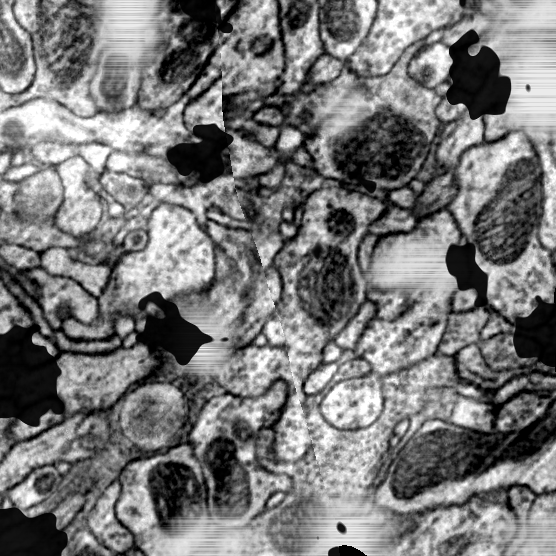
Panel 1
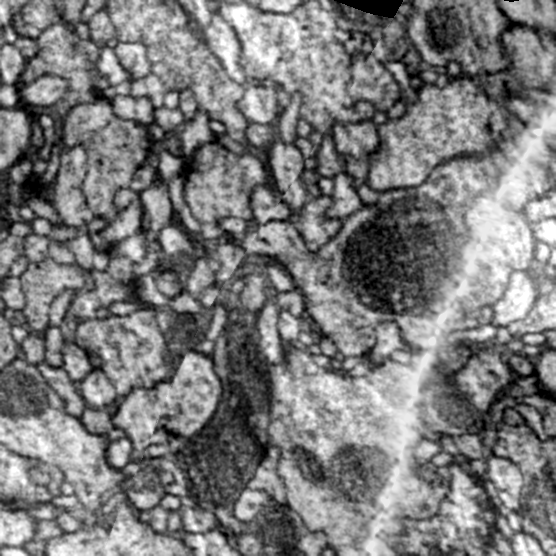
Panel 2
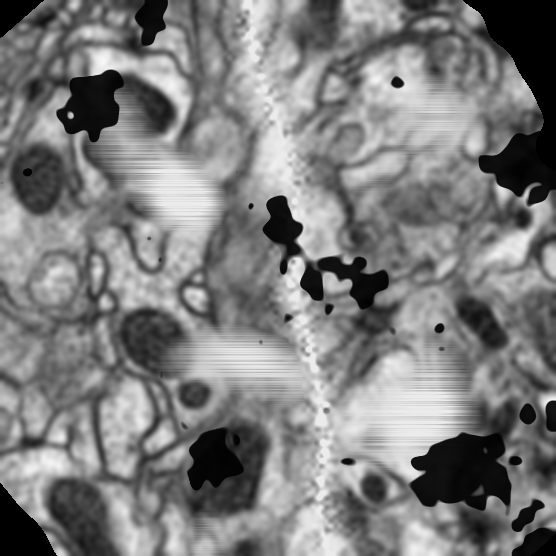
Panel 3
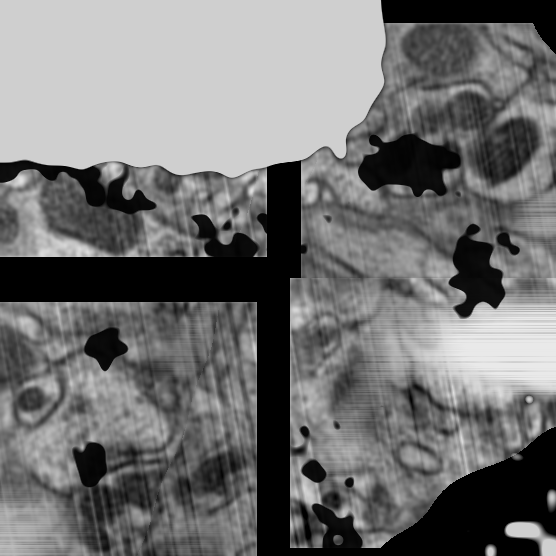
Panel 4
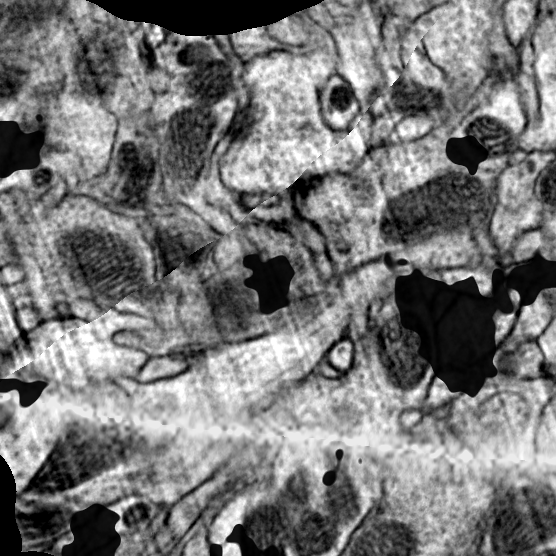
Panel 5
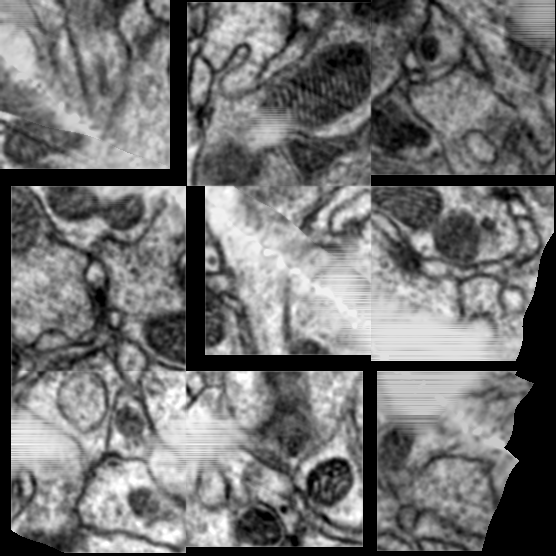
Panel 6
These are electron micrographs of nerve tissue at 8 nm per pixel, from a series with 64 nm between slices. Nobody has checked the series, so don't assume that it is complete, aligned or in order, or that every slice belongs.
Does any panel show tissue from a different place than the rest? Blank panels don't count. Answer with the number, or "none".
2

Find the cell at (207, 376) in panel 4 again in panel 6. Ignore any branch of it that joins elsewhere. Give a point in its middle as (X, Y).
(436, 216)

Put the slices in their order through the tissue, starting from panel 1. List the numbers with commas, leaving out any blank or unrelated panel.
1, 3, 4, 5, 6

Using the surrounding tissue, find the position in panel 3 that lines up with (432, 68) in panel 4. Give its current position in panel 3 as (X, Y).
(60, 182)

